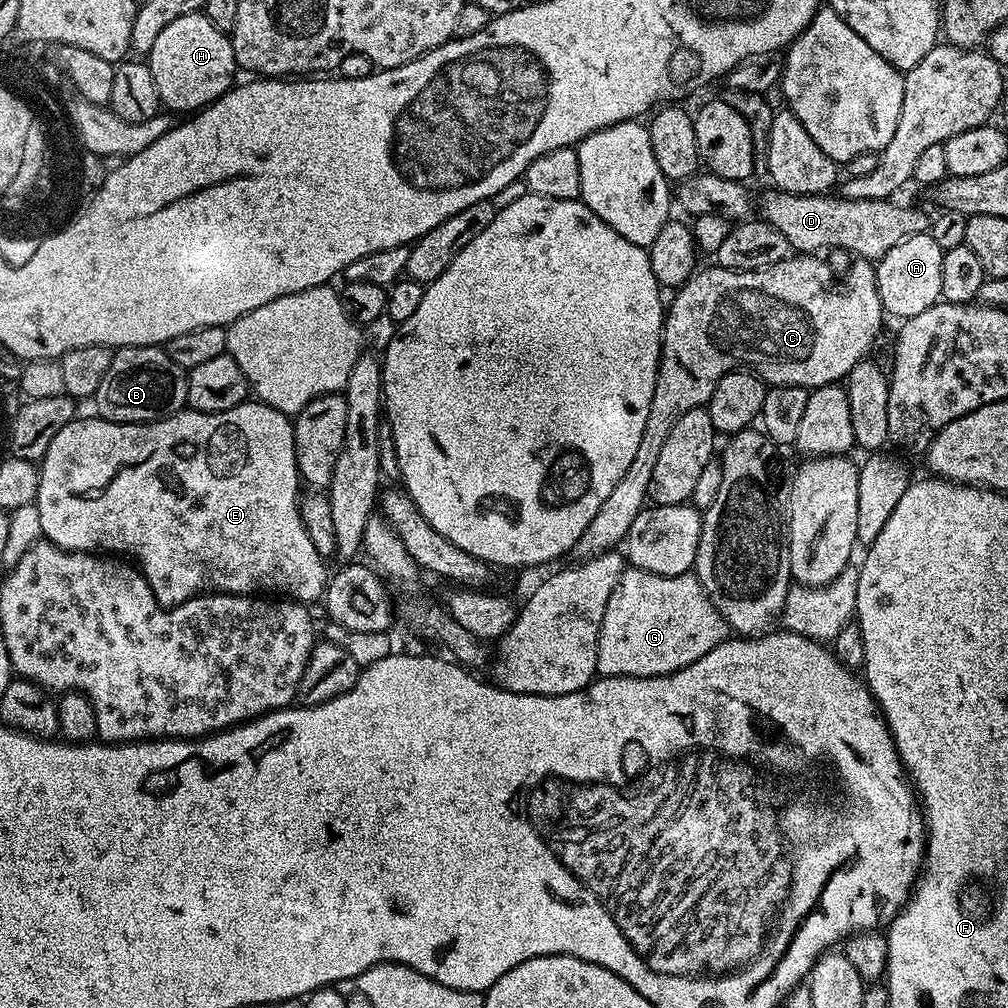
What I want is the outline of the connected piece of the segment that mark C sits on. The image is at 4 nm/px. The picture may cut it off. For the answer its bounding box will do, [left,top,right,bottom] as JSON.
[571,254,881,561]

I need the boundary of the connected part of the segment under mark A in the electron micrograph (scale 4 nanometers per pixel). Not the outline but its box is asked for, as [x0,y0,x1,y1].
[875,231,945,318]

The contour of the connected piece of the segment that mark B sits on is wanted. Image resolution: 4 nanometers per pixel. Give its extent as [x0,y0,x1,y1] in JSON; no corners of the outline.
[94,347,188,424]

